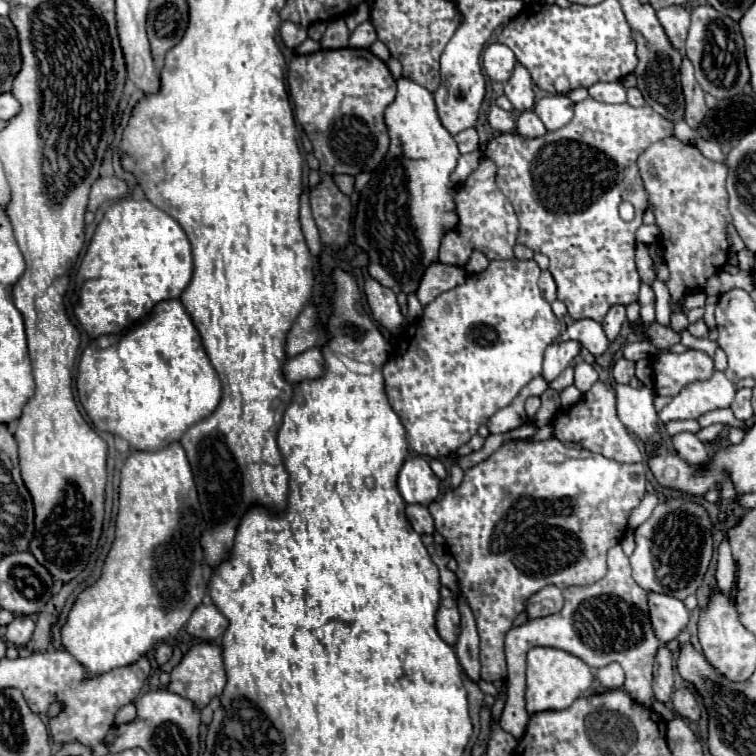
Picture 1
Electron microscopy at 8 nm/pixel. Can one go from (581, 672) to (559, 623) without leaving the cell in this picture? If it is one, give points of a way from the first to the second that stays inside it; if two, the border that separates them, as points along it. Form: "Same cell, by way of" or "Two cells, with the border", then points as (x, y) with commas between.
Two cells, with the border (530, 715), (526, 708), (525, 699), (526, 656), (533, 647), (554, 647), (555, 649), (568, 651), (596, 670)

